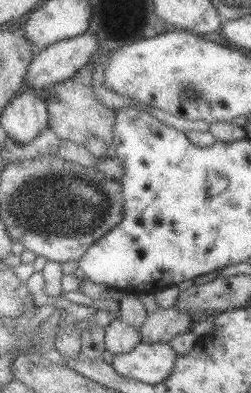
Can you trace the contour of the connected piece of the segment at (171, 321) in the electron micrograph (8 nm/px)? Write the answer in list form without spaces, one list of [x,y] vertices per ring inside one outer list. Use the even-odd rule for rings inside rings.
[[[151,292],[138,293],[136,296],[147,309],[146,319],[139,329],[144,343],[169,343],[175,335],[190,329],[195,322],[195,316],[182,310],[158,306]]]

